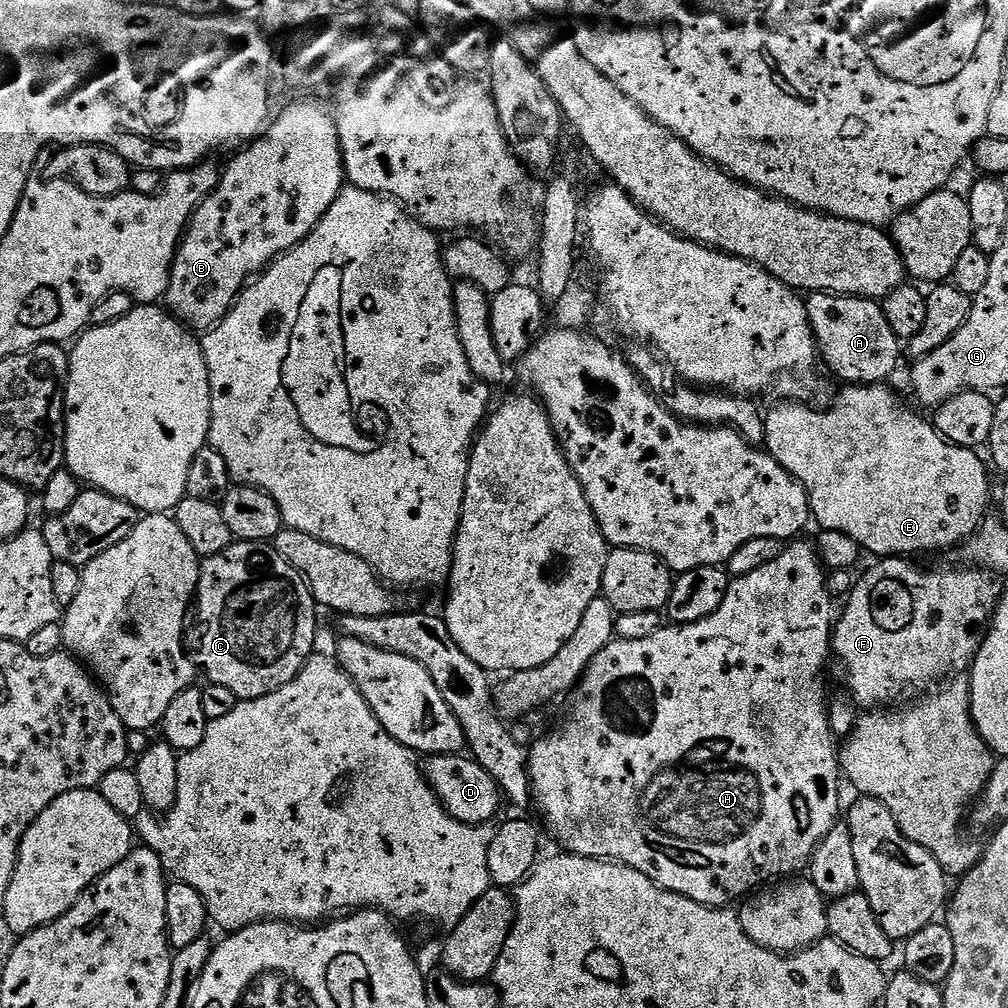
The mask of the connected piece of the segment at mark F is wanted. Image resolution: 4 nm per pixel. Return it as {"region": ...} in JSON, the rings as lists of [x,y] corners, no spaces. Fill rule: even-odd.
{"region":[[[884,558],[861,578],[856,584],[856,589],[848,596],[848,605],[844,608],[844,613],[839,613],[834,624],[832,642],[830,645],[834,656],[844,663],[844,668],[848,671],[848,688],[851,699],[855,701],[861,709],[880,710],[885,706],[896,706],[901,703],[900,699],[907,694],[911,688],[920,688],[923,684],[928,684],[931,680],[940,680],[944,675],[954,675],[958,671],[967,673],[971,669],[973,660],[976,659],[980,644],[984,640],[985,631],[990,623],[992,612],[996,608],[998,599],[998,587],[991,580],[989,573],[984,570],[980,572],[923,572],[920,568],[915,568],[912,562],[904,558]]]}

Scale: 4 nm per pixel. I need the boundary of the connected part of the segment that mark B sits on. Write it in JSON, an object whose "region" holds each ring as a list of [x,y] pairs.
{"region":[[[292,104],[289,108],[284,109],[280,117],[275,120],[276,117],[265,127],[261,135],[245,147],[248,148],[245,152],[238,153],[228,165],[223,166],[220,181],[216,183],[216,189],[196,208],[192,220],[184,230],[183,238],[180,239],[180,246],[176,249],[176,257],[172,263],[172,273],[170,274],[170,286],[166,297],[166,308],[185,328],[193,333],[209,332],[210,329],[223,322],[226,314],[234,307],[236,299],[248,287],[250,281],[259,276],[273,260],[278,259],[279,256],[284,255],[285,252],[304,241],[312,233],[314,226],[318,226],[318,222],[322,222],[326,210],[330,210],[330,206],[334,206],[334,202],[340,197],[340,193],[345,187],[344,156],[340,153],[340,139],[338,138],[336,123],[329,113],[327,116],[324,109],[318,108],[314,104]]]}

